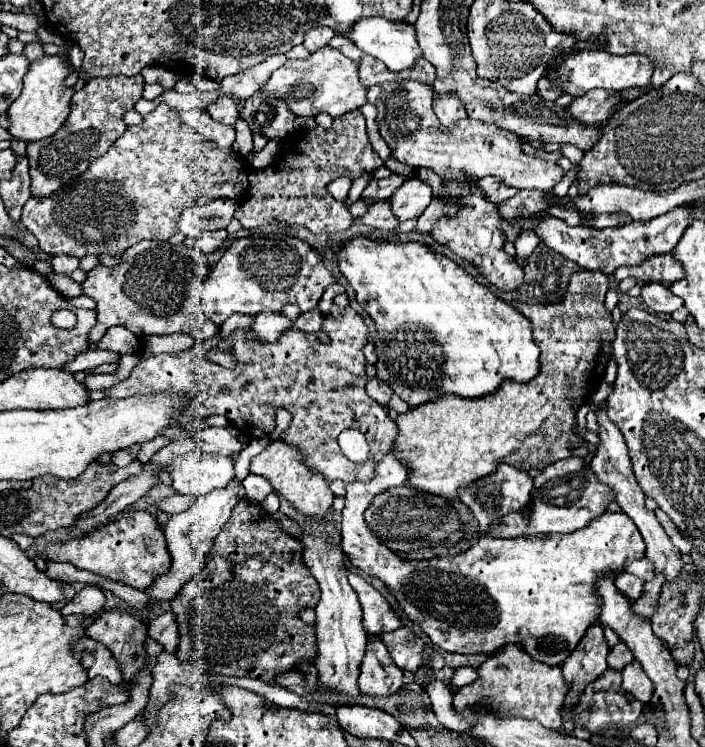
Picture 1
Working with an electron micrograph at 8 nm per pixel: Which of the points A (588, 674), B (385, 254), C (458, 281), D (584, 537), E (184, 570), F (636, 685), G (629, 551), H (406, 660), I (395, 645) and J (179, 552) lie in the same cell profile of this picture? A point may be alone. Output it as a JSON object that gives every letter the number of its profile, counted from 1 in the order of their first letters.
{"A":1,"B":2,"C":2,"D":3,"E":4,"F":5,"G":3,"H":6,"I":6,"J":4}

